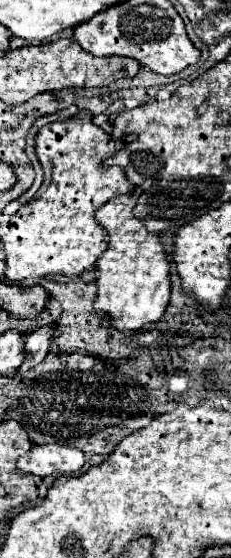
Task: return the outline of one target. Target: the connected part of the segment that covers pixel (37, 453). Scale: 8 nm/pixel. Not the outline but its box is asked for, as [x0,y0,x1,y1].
[17,445,83,477]

